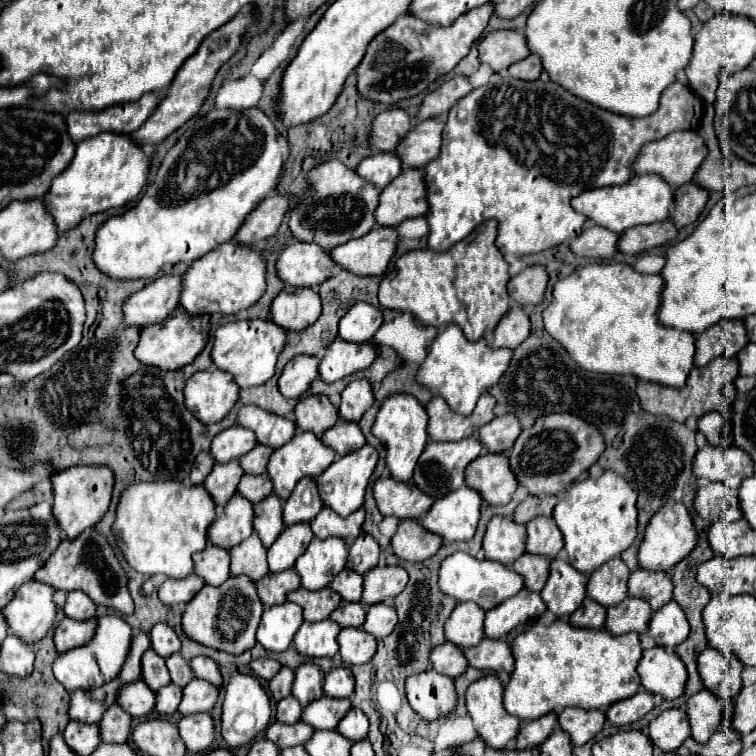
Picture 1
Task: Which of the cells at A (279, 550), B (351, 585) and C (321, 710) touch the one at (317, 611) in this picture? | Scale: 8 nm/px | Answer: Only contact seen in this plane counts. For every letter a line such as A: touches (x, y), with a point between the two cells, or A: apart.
A: apart
B: touches (336, 591)
C: apart

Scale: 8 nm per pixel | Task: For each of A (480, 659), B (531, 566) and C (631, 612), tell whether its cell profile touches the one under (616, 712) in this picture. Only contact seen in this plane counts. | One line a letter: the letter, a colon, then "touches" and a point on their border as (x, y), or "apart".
A: apart
B: apart
C: apart

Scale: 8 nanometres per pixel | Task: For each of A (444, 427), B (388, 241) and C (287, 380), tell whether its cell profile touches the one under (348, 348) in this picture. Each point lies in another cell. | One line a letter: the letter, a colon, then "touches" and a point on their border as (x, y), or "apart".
A: apart
B: apart
C: touches (317, 367)

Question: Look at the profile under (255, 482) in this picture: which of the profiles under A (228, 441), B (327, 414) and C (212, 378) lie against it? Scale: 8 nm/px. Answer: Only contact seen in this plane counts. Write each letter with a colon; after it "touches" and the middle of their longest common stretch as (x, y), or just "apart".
A: apart
B: apart
C: apart

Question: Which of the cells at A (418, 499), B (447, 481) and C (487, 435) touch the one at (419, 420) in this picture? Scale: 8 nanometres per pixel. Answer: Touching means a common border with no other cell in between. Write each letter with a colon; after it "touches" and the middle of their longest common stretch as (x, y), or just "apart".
A: touches (399, 480)
B: touches (418, 460)
C: apart

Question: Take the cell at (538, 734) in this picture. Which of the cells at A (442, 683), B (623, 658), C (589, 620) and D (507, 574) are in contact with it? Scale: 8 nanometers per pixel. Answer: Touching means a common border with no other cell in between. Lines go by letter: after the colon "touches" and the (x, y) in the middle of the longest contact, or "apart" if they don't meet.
A: apart
B: touches (539, 717)
C: apart
D: apart

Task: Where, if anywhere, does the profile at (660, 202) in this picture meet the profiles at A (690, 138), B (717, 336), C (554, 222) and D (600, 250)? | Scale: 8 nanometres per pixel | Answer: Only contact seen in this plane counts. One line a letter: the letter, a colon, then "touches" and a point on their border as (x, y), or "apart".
A: touches (658, 176)
B: apart
C: touches (593, 188)
D: touches (605, 227)

